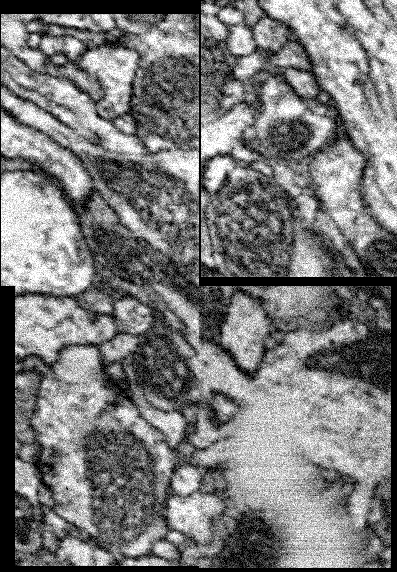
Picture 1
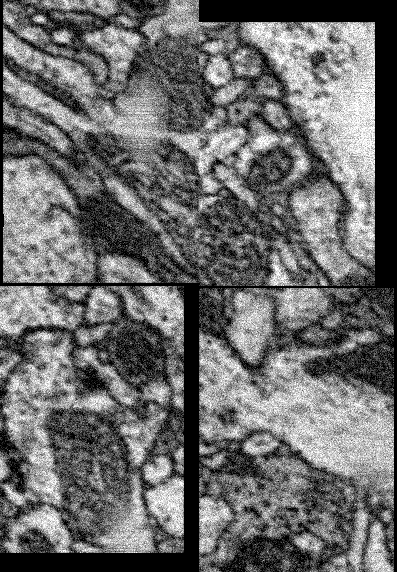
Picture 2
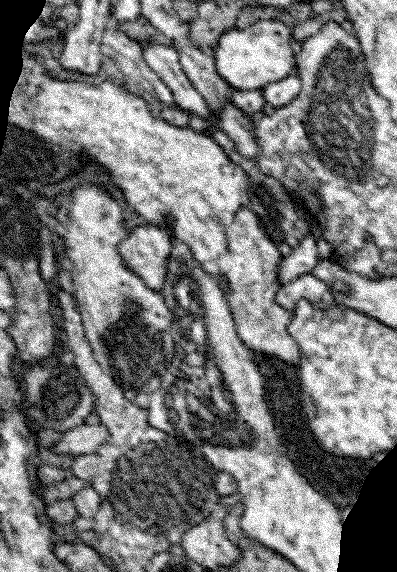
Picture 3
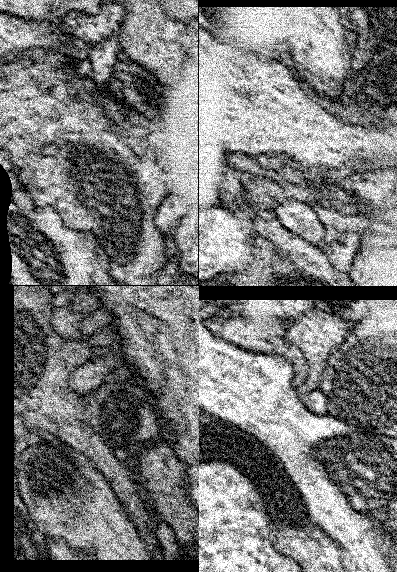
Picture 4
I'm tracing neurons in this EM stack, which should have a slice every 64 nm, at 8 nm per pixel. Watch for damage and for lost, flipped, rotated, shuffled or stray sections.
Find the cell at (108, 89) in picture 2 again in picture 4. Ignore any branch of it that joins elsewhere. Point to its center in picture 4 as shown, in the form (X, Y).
(316, 333)

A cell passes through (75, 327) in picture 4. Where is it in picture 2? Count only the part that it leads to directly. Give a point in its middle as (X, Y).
(219, 72)

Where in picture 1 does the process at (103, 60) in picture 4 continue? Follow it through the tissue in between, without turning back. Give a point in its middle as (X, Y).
(132, 316)

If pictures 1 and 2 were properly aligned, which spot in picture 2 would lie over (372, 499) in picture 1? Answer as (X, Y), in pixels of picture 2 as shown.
(376, 504)

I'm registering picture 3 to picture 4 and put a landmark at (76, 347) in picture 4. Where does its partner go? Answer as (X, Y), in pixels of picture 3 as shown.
(80, 474)

